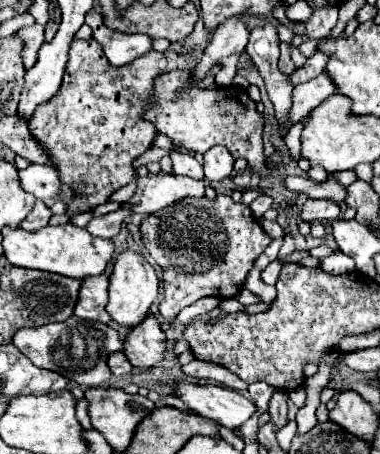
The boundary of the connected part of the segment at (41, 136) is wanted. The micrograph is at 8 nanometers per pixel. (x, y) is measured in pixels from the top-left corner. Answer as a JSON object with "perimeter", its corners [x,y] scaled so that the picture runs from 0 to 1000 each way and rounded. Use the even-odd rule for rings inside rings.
{"perimeter":[[[189,88],[189,101],[184,101],[184,123],[179,123],[179,141],[174,141],[174,159],[168,159],[168,176],[163,176],[163,189],[153,198],[153,207],[142,216],[132,216],[132,225],[116,225],[111,233],[100,233],[100,242],[89,247],[89,260],[79,260],[74,269],[74,286],[79,295],[89,295],[89,308],[105,317],[105,322],[121,322],[121,339],[132,339],[132,361],[153,374],[153,388],[158,388],[158,401],[163,401],[163,441],[174,449],[174,476],[179,485],[189,485],[189,476],[211,471],[211,467],[232,467],[232,463],[247,463],[258,449],[274,449],[284,445],[289,427],[305,423],[311,414],[342,405],[353,396],[353,370],[347,370],[347,357],[400,322],[405,304],[411,304],[411,282],[400,278],[400,269],[384,269],[374,260],[374,247],[379,238],[389,233],[389,211],[395,211],[395,198],[400,198],[400,185],[405,185],[405,172],[416,163],[426,163],[437,154],[437,128],[432,119],[421,115],[395,115],[353,132],[350,137],[332,141],[332,145],[316,145],[316,150],[300,150],[289,145],[289,137],[279,132],[268,106],[258,101],[253,88]]]}

